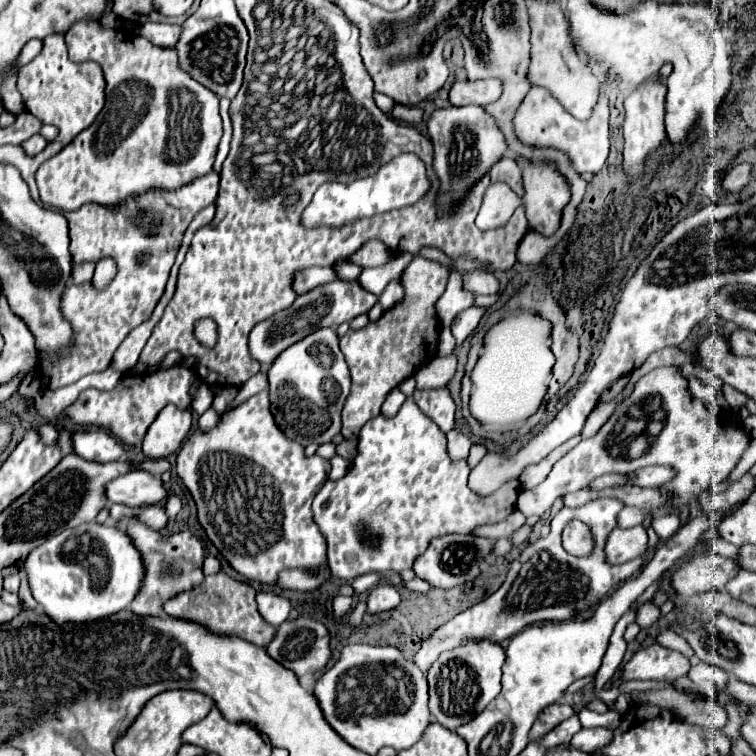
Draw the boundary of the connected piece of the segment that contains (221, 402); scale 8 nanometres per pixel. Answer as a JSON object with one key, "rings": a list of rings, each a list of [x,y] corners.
{"rings":[[[230,386],[219,390],[219,393],[214,397],[212,408],[221,415],[227,408],[228,404],[236,397],[238,388]]]}

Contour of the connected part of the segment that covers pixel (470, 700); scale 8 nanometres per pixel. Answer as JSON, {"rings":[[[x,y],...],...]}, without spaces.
{"rings":[[[480,640],[462,646],[460,650],[450,650],[442,654],[428,672],[428,694],[430,694],[430,714],[432,718],[448,730],[470,722],[476,712],[484,710],[500,692],[502,666],[506,662],[506,652],[500,644]]]}

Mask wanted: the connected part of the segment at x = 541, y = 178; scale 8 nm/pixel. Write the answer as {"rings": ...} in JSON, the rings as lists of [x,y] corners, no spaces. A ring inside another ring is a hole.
{"rings":[[[522,158],[516,160],[524,174],[526,218],[532,230],[552,234],[560,222],[562,206],[568,202],[568,184],[560,172],[550,164],[532,164]]]}

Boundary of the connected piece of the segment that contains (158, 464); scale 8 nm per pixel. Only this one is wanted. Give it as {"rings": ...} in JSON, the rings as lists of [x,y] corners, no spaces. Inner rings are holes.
{"rings":[[[146,460],[140,468],[146,470],[146,472],[150,472],[150,474],[154,474],[154,476],[160,476],[166,470],[170,470],[170,462],[168,460]]]}

